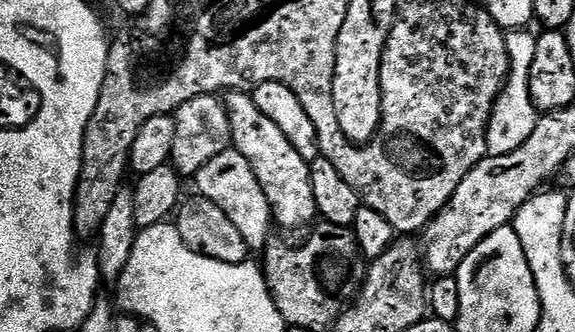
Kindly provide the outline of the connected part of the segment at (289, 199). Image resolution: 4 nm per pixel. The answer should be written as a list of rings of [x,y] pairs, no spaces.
[[[249,91],[228,92],[223,102],[233,130],[232,146],[243,153],[243,157],[247,157],[255,173],[255,181],[259,181],[273,211],[273,223],[289,231],[297,231],[305,226],[308,228],[318,218],[318,214],[315,193],[311,193],[307,160],[295,153],[291,141],[283,137],[281,130],[268,117],[263,117]]]

